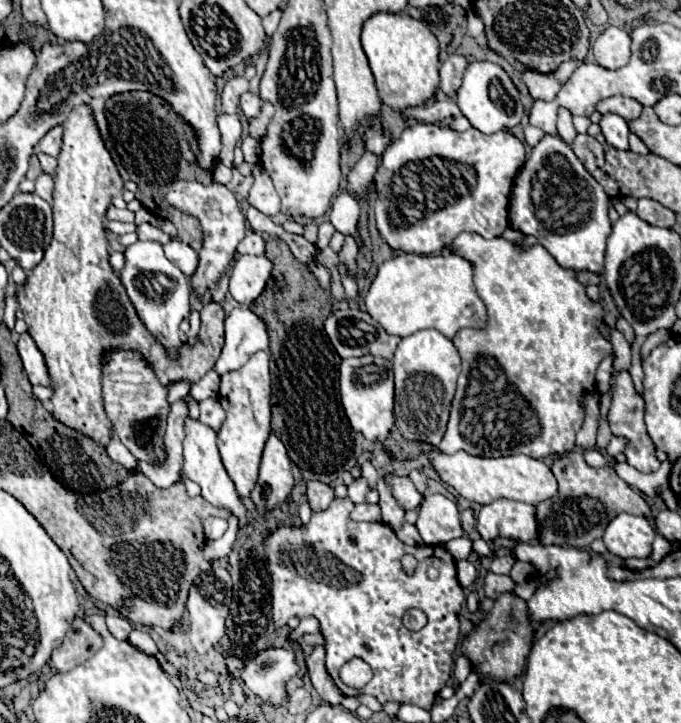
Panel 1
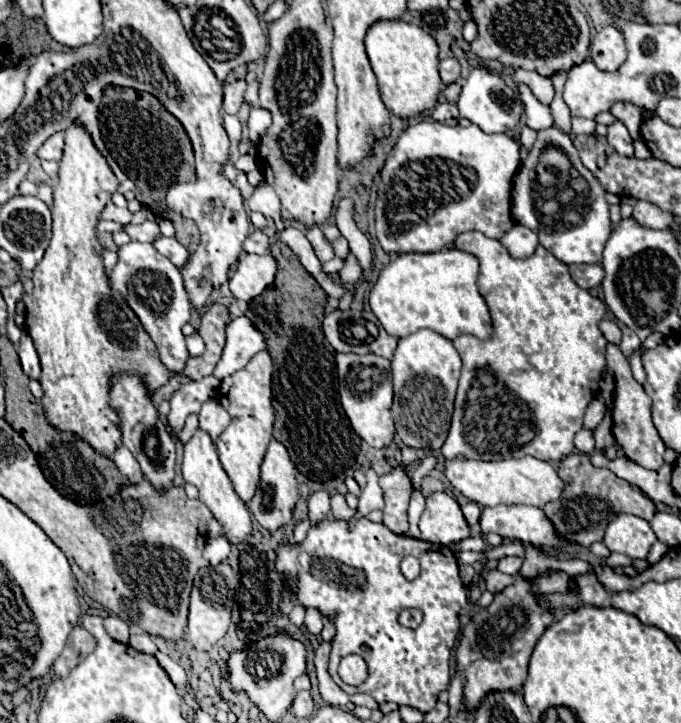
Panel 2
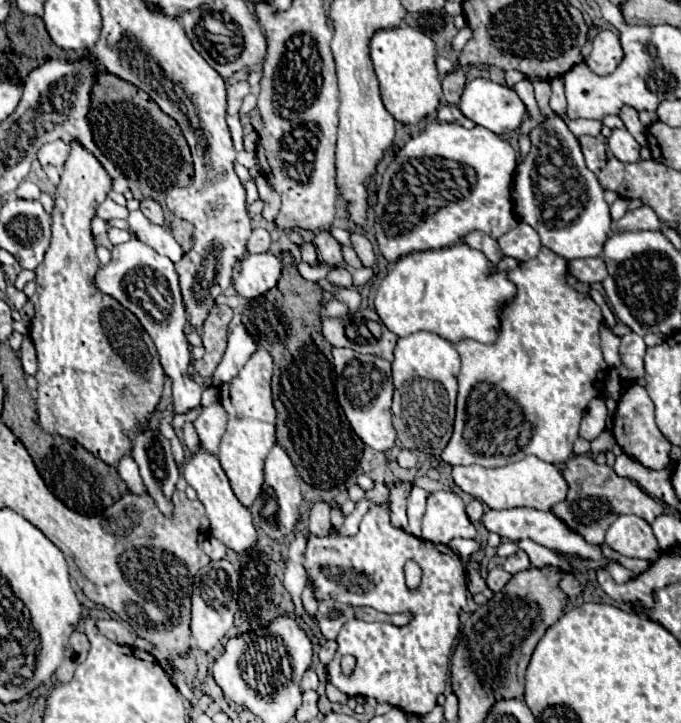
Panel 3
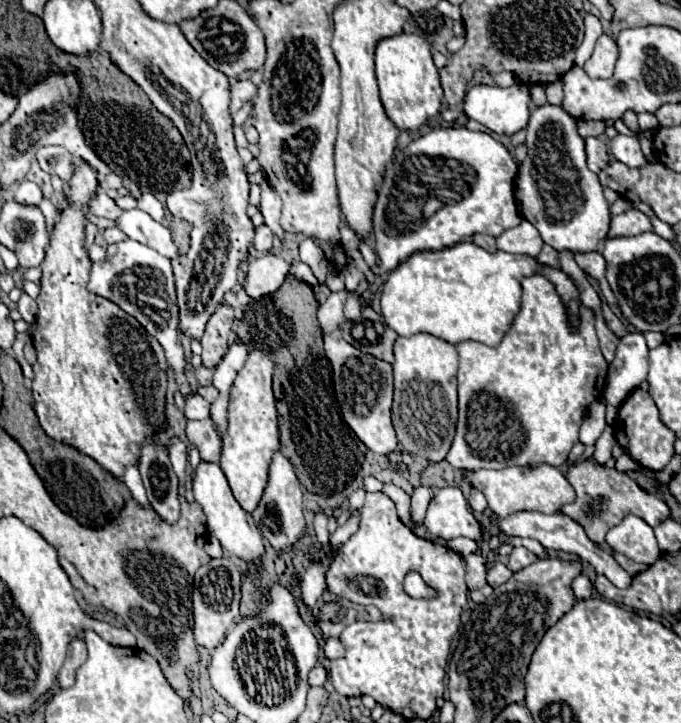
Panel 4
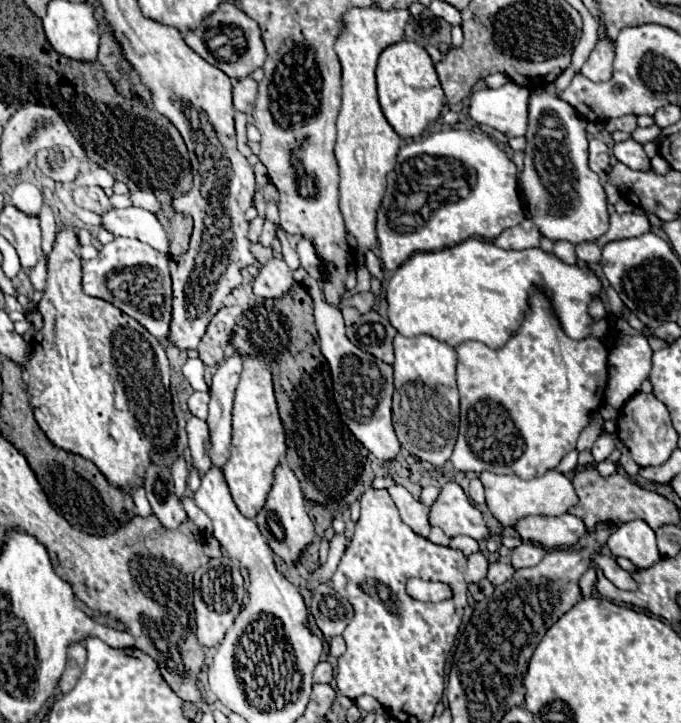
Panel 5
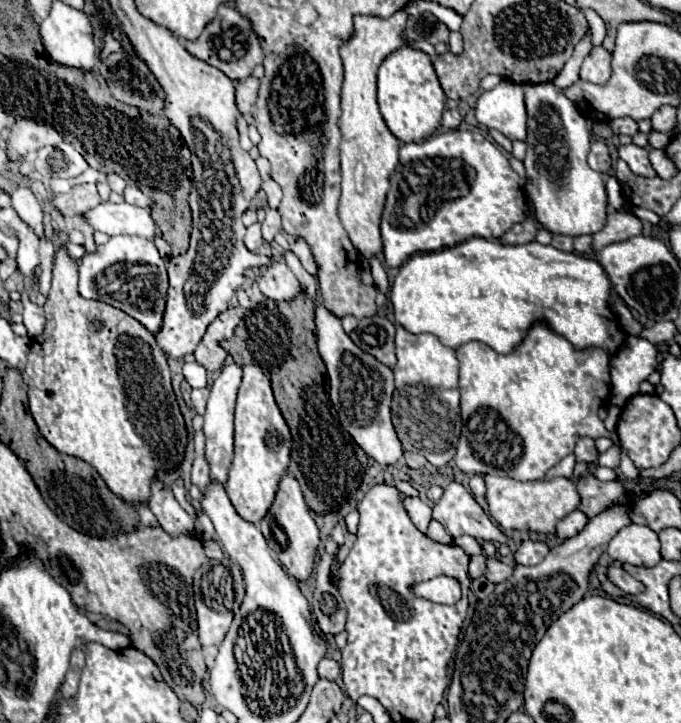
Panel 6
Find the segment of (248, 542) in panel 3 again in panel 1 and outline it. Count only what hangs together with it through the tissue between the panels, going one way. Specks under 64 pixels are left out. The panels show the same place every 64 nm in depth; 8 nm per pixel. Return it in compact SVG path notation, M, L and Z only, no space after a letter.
M186 416L184 432L186 432L186 438L184 438L184 476L194 480L202 488L202 496L210 504L230 510L232 514L236 514L240 518L240 526L244 526L248 522L246 510L240 502L240 496L238 496L230 476L224 472L224 464L222 464L218 448L216 448L216 432L210 426L202 424L200 420L194 420L192 416Z

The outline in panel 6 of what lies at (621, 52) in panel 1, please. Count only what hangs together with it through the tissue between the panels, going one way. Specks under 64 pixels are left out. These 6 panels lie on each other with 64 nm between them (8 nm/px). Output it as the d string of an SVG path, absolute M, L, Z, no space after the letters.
M604 46L592 48L592 52L586 56L586 60L582 64L580 78L588 80L592 84L604 84L604 82L608 82L608 78L612 74L610 62L612 62L612 54Z

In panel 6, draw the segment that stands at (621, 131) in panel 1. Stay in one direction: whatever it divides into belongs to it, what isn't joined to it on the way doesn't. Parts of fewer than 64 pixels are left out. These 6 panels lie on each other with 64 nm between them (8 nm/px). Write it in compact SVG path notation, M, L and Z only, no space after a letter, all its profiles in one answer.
M626 144L626 146L618 146L618 156L630 166L630 170L638 176L656 176L650 160L648 160L648 152L636 144Z

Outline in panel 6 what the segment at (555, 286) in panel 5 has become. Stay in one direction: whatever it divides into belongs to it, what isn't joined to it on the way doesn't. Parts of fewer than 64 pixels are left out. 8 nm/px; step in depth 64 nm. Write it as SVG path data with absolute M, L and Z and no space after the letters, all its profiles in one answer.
M470 238L452 248L438 252L414 254L396 274L390 286L390 302L394 308L394 324L410 334L434 334L444 346L458 348L466 342L478 340L488 344L498 354L510 352L526 334L532 322L542 320L570 340L576 348L598 346L608 354L624 344L626 334L620 328L614 312L608 306L610 280L604 268L588 256L566 254L554 246L530 242L524 246L502 246L498 240Z

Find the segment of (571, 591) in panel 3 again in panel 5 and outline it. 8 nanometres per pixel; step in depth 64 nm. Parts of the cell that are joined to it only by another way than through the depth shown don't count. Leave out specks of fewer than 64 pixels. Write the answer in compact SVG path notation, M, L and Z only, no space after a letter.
M590 568L590 570L580 578L580 592L582 592L582 596L590 596L590 594L592 594L594 582L596 582L596 572L594 572L594 568Z

